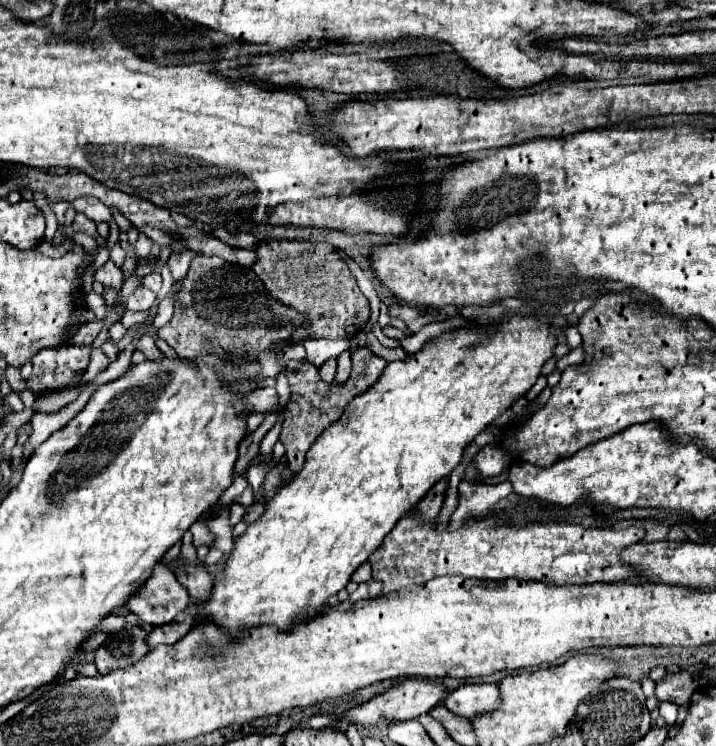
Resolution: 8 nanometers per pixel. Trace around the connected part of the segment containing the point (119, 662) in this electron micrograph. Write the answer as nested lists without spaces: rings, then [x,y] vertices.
[[[126,623],[118,633],[110,635],[96,651],[98,671],[110,673],[114,669],[126,669],[146,657],[150,647],[146,645],[146,631],[140,625]]]

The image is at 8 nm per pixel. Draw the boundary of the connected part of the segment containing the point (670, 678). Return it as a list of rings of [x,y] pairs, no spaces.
[[[678,671],[678,673],[666,673],[662,679],[658,679],[654,695],[660,701],[688,705],[696,689],[698,689],[698,683],[692,679],[692,675],[688,671]]]

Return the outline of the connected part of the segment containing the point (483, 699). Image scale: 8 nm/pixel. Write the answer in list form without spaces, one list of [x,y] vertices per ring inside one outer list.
[[[466,683],[456,691],[448,693],[444,699],[444,705],[460,717],[474,717],[482,711],[492,711],[500,705],[498,685]]]

